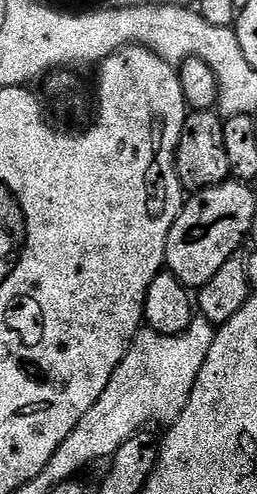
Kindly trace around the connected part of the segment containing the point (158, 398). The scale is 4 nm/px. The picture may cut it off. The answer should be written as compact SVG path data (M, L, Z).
M200 314L194 315L191 326L182 336L168 336L152 330L138 332L123 362L119 362L115 374L111 374L111 382L107 382L107 390L99 394L95 406L91 406L91 410L83 414L79 426L75 426L72 434L65 439L63 457L65 456L66 462L69 463L70 470L77 472L92 460L103 459L104 461L106 458L111 458L117 453L119 446L123 446L123 442L127 442L138 432L148 429L149 423L172 426L179 418L179 414L183 414L191 398L195 378L199 378L199 370L203 370L203 362L207 362L207 354L211 354L214 335L215 327Z

